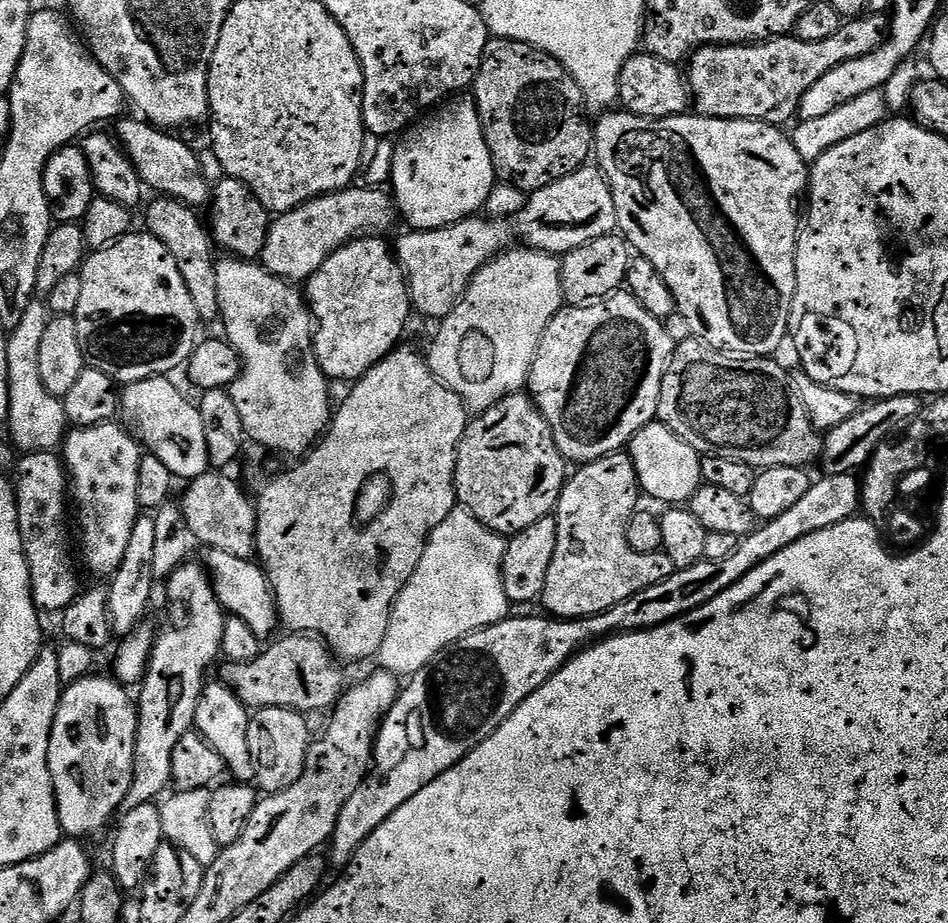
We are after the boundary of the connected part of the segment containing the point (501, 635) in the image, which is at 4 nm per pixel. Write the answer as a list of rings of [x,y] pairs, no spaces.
[[[853,473],[834,474],[833,476],[824,474],[819,478],[813,479],[810,490],[806,490],[805,496],[795,506],[790,506],[790,510],[786,510],[783,514],[778,514],[778,518],[761,523],[759,526],[753,527],[752,531],[747,536],[741,539],[740,545],[734,550],[734,554],[730,554],[730,558],[718,558],[717,560],[709,560],[707,558],[700,560],[694,566],[682,568],[673,572],[670,578],[666,578],[662,582],[658,582],[654,586],[650,586],[646,590],[638,590],[638,594],[634,594],[630,598],[626,598],[622,602],[618,602],[618,606],[614,606],[605,612],[599,612],[597,616],[586,616],[579,620],[561,620],[559,618],[545,618],[540,616],[516,616],[499,620],[497,624],[492,624],[488,628],[483,628],[477,632],[472,632],[468,636],[463,636],[458,642],[454,642],[440,656],[437,656],[432,661],[427,671],[417,672],[401,687],[400,696],[394,702],[394,706],[384,717],[379,725],[376,734],[376,743],[372,754],[372,766],[364,781],[358,786],[358,790],[354,794],[350,794],[350,802],[346,802],[346,806],[342,806],[342,810],[338,814],[338,822],[332,831],[330,841],[330,864],[333,869],[343,870],[347,868],[352,856],[362,846],[362,842],[366,842],[366,838],[370,834],[374,834],[374,830],[378,830],[378,826],[382,826],[382,822],[386,822],[386,818],[390,818],[390,814],[394,814],[394,810],[398,810],[398,806],[402,806],[406,802],[410,802],[410,798],[414,798],[414,794],[418,794],[418,790],[422,790],[430,782],[434,782],[434,778],[438,778],[446,770],[450,770],[459,760],[465,756],[471,748],[475,748],[477,744],[482,743],[490,734],[494,734],[494,730],[498,730],[498,726],[502,726],[502,722],[506,722],[506,718],[510,718],[510,714],[514,714],[514,710],[518,710],[518,706],[522,706],[522,702],[526,702],[526,698],[530,698],[530,694],[534,694],[534,690],[541,688],[552,675],[567,664],[577,652],[599,642],[607,640],[609,636],[623,634],[626,632],[645,632],[648,628],[657,628],[659,624],[665,624],[671,620],[677,620],[679,616],[685,616],[688,612],[698,610],[702,606],[706,606],[706,602],[710,602],[714,598],[718,598],[718,594],[722,594],[726,590],[730,590],[730,586],[734,586],[742,578],[746,578],[746,574],[750,574],[750,570],[754,570],[758,566],[762,566],[762,562],[766,562],[770,558],[774,558],[774,554],[778,554],[782,550],[786,550],[786,546],[794,546],[794,542],[798,542],[802,538],[806,538],[810,534],[818,534],[818,530],[830,530],[830,526],[838,526],[838,522],[846,522],[853,519],[861,511],[862,505],[860,502],[861,481],[857,479]]]

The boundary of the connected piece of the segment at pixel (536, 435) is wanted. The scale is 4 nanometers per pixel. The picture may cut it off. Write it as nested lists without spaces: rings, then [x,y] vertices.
[[[527,394],[507,396],[498,401],[494,406],[490,406],[485,412],[479,413],[469,423],[468,428],[464,432],[460,449],[456,455],[456,498],[459,507],[465,508],[470,514],[474,514],[474,518],[478,518],[478,522],[482,522],[482,526],[486,526],[491,532],[497,532],[499,536],[511,538],[517,536],[522,530],[534,526],[534,522],[538,522],[542,518],[555,513],[556,503],[566,483],[564,467],[566,467],[564,456],[558,450],[558,446],[552,437],[550,426],[546,422],[546,418],[542,418],[542,414],[536,409],[536,403],[534,403],[532,397]]]

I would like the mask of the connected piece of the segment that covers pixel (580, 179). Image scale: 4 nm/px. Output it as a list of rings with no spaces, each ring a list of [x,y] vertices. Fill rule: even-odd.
[[[585,166],[550,186],[539,188],[525,199],[523,210],[511,218],[480,219],[460,220],[449,228],[429,232],[408,230],[400,241],[395,241],[396,260],[408,281],[412,307],[419,315],[421,312],[433,322],[439,322],[451,314],[468,293],[472,279],[489,260],[495,260],[517,241],[537,252],[563,254],[594,238],[613,235],[618,228],[612,187],[596,166]]]

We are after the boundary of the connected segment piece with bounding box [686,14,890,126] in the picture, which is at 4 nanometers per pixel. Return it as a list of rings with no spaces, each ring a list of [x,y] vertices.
[[[861,14],[845,22],[842,30],[838,30],[834,38],[826,38],[826,42],[802,42],[795,34],[789,34],[750,44],[705,44],[692,53],[686,64],[691,107],[699,115],[719,120],[760,120],[764,124],[784,126],[791,116],[799,113],[804,95],[814,82],[818,82],[818,78],[822,78],[822,74],[830,74],[838,66],[878,50],[888,35],[889,27],[887,15]]]

